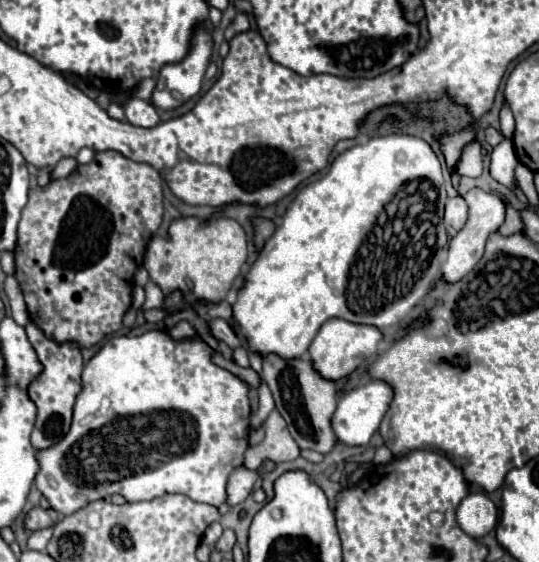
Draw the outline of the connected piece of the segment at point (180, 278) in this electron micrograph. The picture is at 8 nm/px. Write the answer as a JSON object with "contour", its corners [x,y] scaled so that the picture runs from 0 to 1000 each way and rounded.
{"contour":[[[369,388],[325,391],[314,406],[314,423],[284,420],[273,434],[265,473],[276,495],[306,520],[340,516],[343,534],[406,537],[440,505],[447,477],[458,463],[458,416],[443,395],[429,388],[403,388],[380,399]]]}

